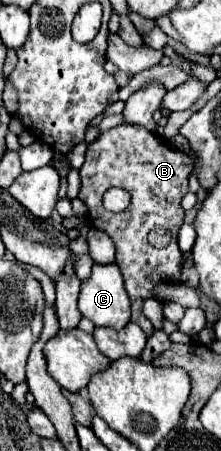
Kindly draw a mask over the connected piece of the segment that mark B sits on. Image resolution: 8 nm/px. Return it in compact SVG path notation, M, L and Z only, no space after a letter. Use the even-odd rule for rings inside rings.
M121 124L121 126L115 126L107 132L103 132L95 142L89 144L85 164L79 170L81 172L79 200L85 202L85 206L89 208L87 222L111 236L115 250L117 250L115 262L121 266L125 288L131 296L131 322L137 322L147 336L153 334L153 324L143 314L143 302L147 298L151 298L155 286L181 282L183 252L177 246L177 230L181 228L181 222L185 216L185 210L181 208L181 200L189 192L191 168L193 168L193 160L185 152L169 148L159 136L145 130L143 126ZM113 186L125 188L131 194L131 204L119 214L113 214L113 212L105 210L105 206L103 206L103 192Z

